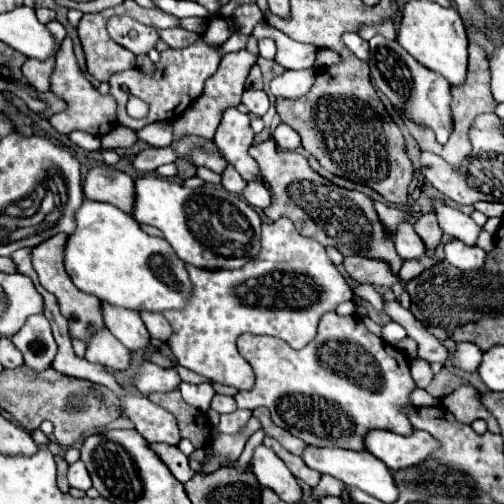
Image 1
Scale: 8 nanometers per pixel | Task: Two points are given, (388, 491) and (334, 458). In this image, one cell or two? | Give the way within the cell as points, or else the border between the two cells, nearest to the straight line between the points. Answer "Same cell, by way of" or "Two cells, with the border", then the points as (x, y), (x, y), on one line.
Same cell, by way of (364, 467)

